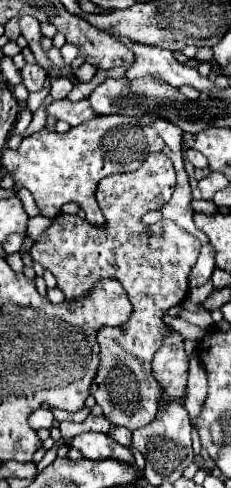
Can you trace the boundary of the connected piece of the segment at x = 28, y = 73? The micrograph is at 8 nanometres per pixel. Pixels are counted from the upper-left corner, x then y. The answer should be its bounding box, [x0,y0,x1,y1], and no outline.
[21,65,47,91]

